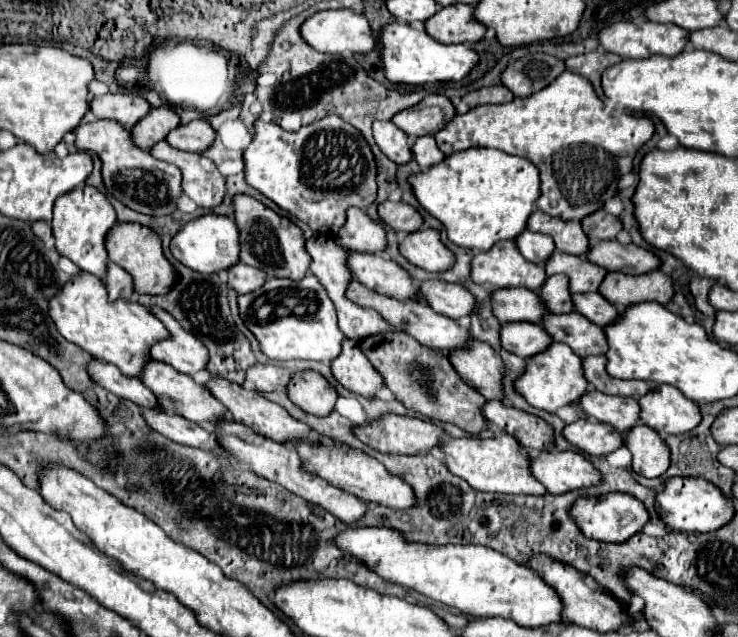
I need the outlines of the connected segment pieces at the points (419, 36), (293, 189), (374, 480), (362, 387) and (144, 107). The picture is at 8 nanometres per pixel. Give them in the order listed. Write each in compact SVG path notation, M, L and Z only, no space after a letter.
M392 21L392 23L382 27L382 31L380 31L380 59L384 63L386 79L390 83L408 83L408 85L424 85L424 83L438 83L438 81L460 81L478 63L478 55L472 51L472 47L438 43L426 31L416 31L408 23L400 23L400 21Z
M328 115L314 121L300 131L284 131L276 123L262 119L254 121L254 139L244 149L244 175L246 181L264 197L272 199L278 207L304 221L312 231L334 237L346 221L348 207L366 209L376 199L376 161L364 137L338 115Z
M322 437L322 445L318 445L318 449L314 449L314 445L302 445L302 441L298 441L298 445L294 445L294 449L298 449L298 455L302 457L302 469L306 469L308 473L320 475L334 487L356 495L362 501L372 501L372 503L380 503L380 505L388 505L388 507L396 507L396 509L412 507L416 501L414 491L408 483L404 483L396 475L390 475L384 469L384 465L380 461L376 461L374 457L370 457L368 453L354 449L346 443L338 443L330 437Z
M342 341L342 353L330 363L336 381L358 395L372 397L382 387L380 373L372 367L356 341Z
M106 93L90 99L90 111L98 119L114 119L122 123L126 129L130 129L150 111L150 105L140 95Z

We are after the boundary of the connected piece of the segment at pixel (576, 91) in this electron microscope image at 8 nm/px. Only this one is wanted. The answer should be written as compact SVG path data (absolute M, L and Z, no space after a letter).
M564 71L556 81L530 97L514 97L502 105L478 105L464 115L454 115L454 121L434 137L444 155L484 145L526 157L538 167L542 179L536 205L552 217L580 221L616 195L616 189L608 185L632 169L636 151L652 133L654 123L648 117L610 113L596 97L588 79Z

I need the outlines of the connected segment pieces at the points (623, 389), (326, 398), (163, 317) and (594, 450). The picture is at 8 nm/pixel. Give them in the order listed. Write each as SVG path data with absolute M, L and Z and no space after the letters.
M604 355L582 359L584 377L596 391L602 391L606 395L630 395L630 397L640 397L650 391L650 387L644 381L626 381L610 377L604 367L606 367Z
M304 371L292 375L286 393L294 405L312 415L328 415L338 399L336 389L316 371Z
M148 307L148 309L150 313L154 313L154 317L158 317L166 325L170 333L166 341L156 341L150 347L150 357L172 365L176 371L186 375L202 371L208 361L206 347L194 335L186 333L178 325L178 321L174 321L174 317L170 317L170 313L166 313L164 309L160 307Z
M578 419L562 429L562 435L568 443L578 447L580 451L588 455L606 455L618 447L624 445L622 435L614 431L610 425L598 423L598 421L586 421Z

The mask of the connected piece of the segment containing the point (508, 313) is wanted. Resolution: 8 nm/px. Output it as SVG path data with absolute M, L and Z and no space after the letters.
M506 287L492 291L492 313L500 323L508 321L532 321L540 323L546 307L542 305L536 291L518 287Z

